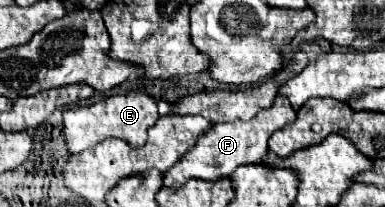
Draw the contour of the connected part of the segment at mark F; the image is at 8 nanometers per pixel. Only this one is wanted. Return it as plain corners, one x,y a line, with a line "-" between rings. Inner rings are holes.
277,96
271,108
257,112
257,116
249,122
235,120
225,124
213,124
211,132
203,132
203,136
199,136
199,140
195,142
195,148
187,152
187,156
181,156
179,164
171,166
163,174
163,186
179,186
191,178
215,182
221,178
231,178
235,168
241,164
259,164
259,160
267,154
267,140
271,138
271,134
293,120
295,110
291,108
289,100
285,96

